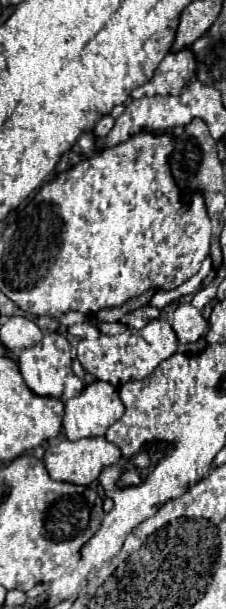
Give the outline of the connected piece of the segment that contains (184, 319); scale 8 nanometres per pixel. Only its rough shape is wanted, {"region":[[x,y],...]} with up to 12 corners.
{"region":[[190,303],[170,315],[180,345],[196,343],[208,329]]}

